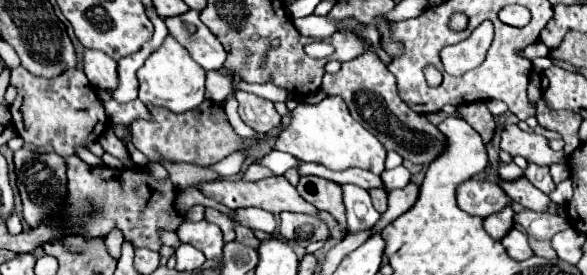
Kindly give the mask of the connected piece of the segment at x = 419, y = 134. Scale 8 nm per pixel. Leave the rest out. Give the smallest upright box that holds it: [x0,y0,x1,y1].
[322,18,446,164]

